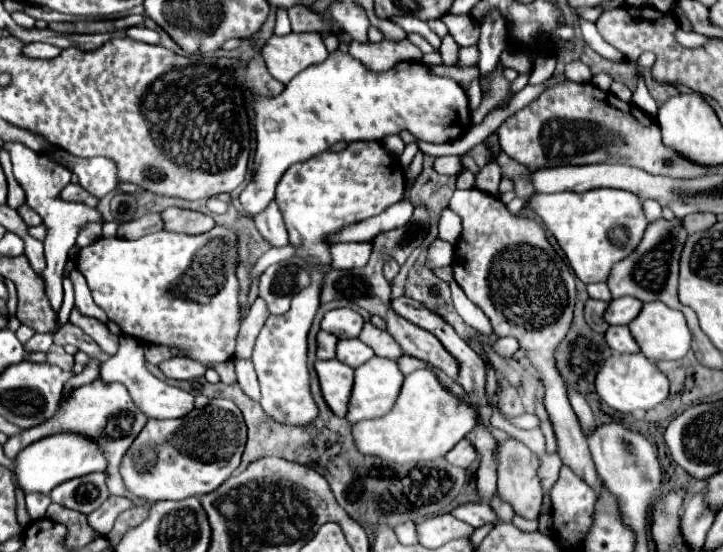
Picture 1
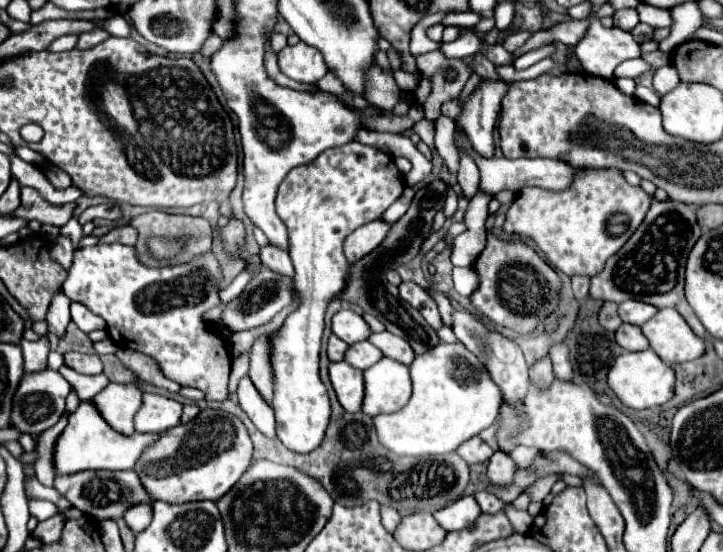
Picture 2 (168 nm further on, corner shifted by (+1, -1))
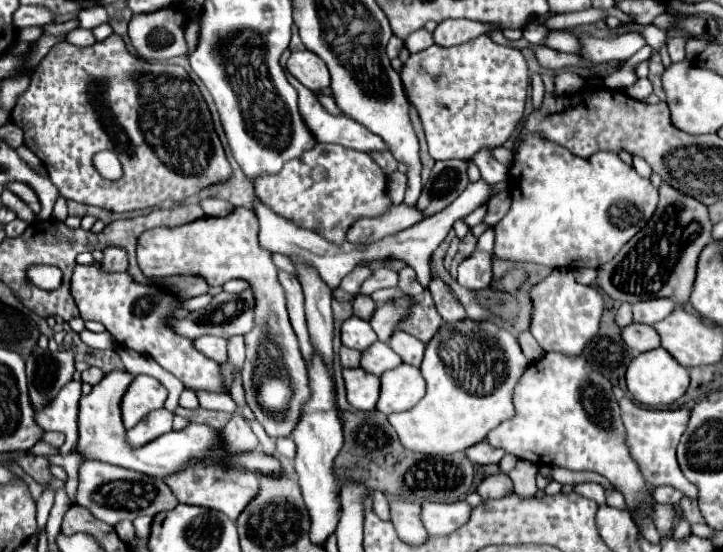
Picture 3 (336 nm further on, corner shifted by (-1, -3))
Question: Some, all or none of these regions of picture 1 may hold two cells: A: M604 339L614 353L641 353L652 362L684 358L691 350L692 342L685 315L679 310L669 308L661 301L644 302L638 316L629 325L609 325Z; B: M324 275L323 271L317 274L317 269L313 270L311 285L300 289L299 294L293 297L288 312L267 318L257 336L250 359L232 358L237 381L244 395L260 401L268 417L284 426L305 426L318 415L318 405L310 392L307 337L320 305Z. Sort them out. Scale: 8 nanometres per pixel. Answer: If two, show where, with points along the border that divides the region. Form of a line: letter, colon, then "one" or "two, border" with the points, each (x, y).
A: two, border (628, 325), (628, 330), (634, 337), (640, 352)
B: two, border (251, 359), (259, 384), (260, 400)

